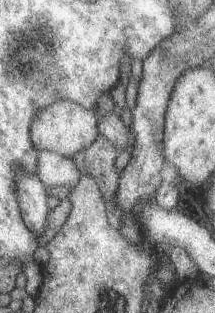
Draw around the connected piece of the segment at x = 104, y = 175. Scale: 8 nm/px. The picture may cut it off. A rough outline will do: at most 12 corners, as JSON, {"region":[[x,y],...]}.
{"region":[[105,137],[71,158],[83,175],[117,187],[119,152]]}

